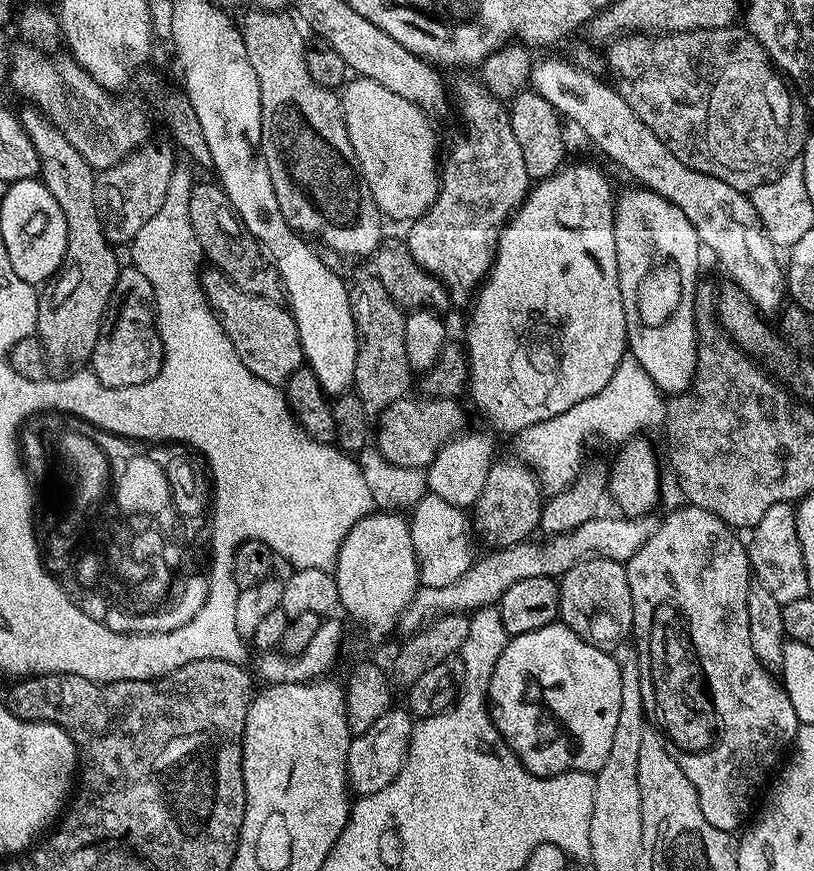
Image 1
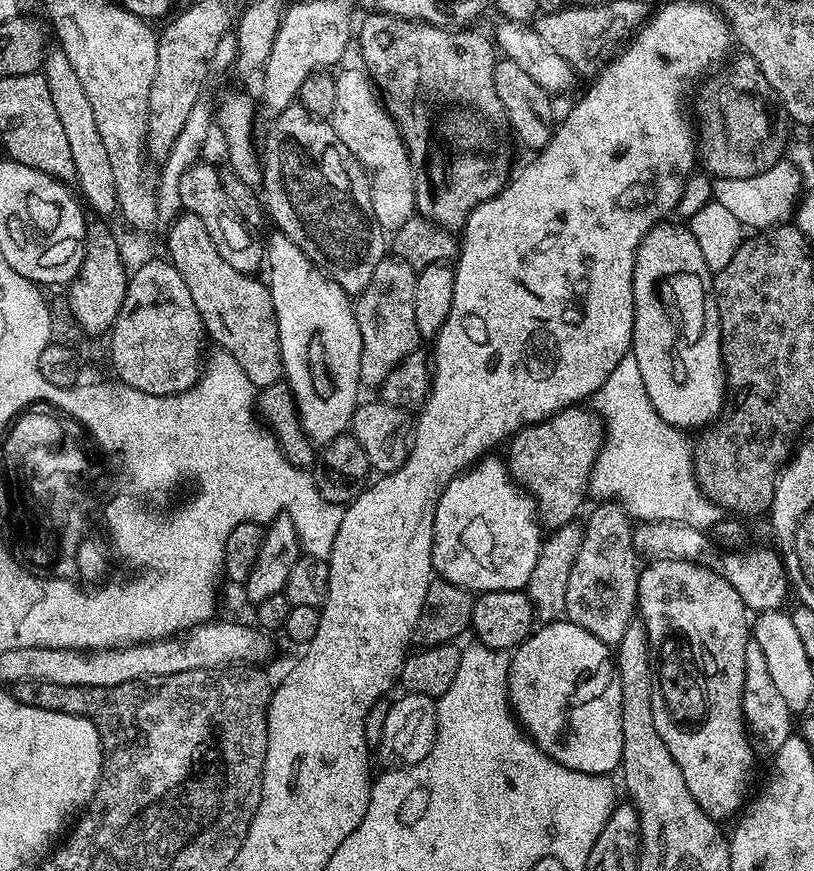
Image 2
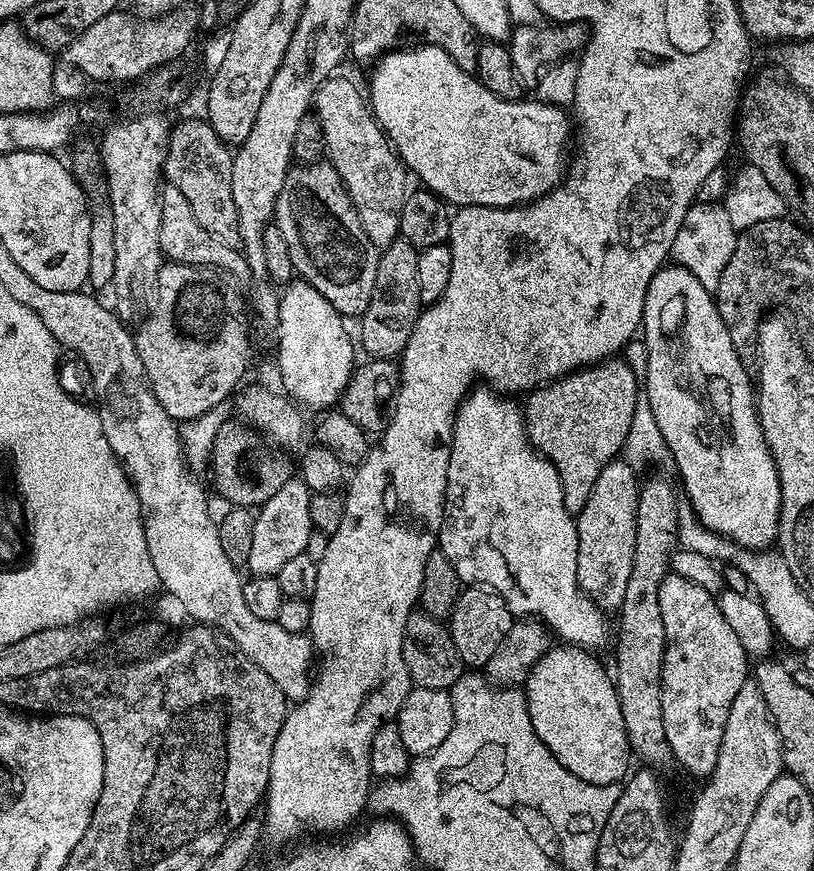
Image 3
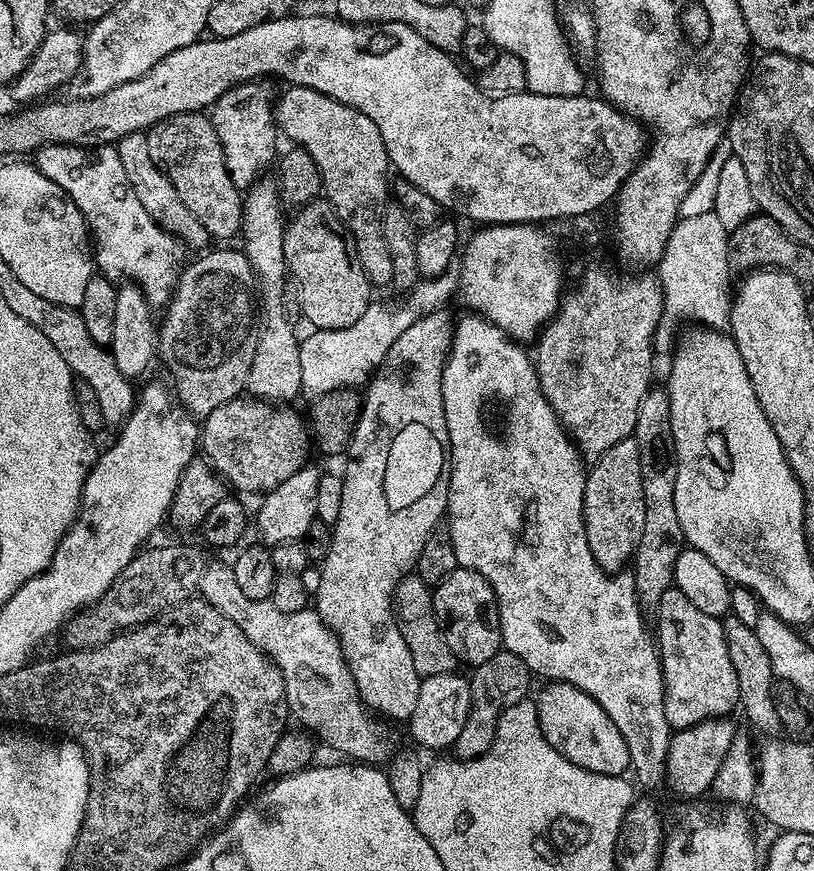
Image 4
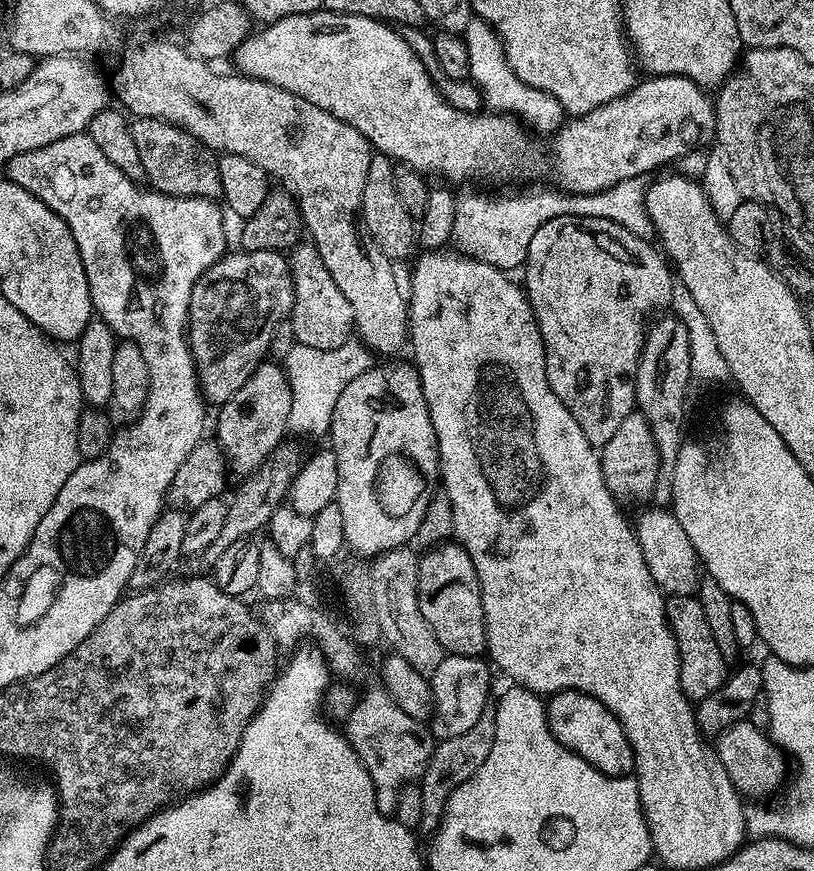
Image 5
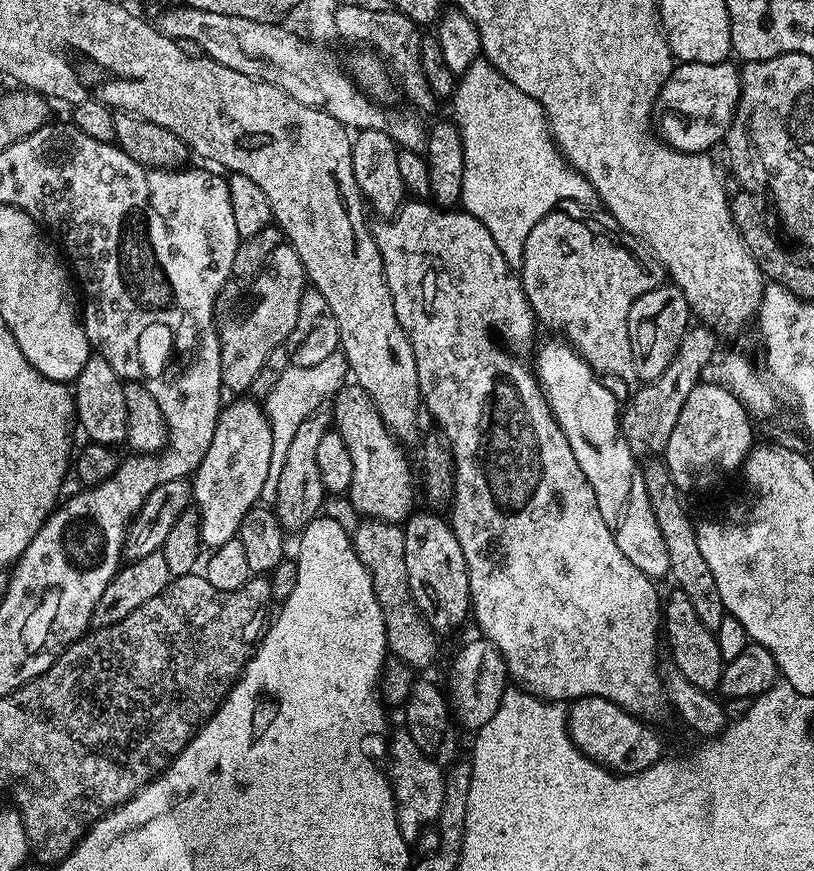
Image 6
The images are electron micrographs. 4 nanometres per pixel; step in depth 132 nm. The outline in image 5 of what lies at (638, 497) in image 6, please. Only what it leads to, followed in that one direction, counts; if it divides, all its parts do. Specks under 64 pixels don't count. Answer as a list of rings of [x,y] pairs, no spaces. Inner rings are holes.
[[[664,506],[651,507],[634,520],[634,531],[640,540],[646,566],[650,566],[650,574],[661,592],[691,596],[699,589],[702,579],[700,557],[696,555],[690,538],[686,538],[686,530],[682,530],[676,515]]]

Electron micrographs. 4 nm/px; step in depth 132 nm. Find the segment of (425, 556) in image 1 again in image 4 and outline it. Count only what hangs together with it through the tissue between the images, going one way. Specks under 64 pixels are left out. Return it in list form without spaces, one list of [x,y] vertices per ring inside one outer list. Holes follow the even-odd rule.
[[[467,314],[454,324],[452,333],[452,349],[448,352],[448,360],[444,363],[442,370],[442,406],[446,410],[446,430],[448,431],[448,459],[450,461],[446,469],[446,483],[448,485],[448,511],[446,513],[446,535],[452,541],[454,546],[454,554],[456,555],[456,563],[461,568],[469,568],[478,574],[482,574],[482,578],[486,578],[486,582],[490,582],[490,586],[496,595],[498,602],[498,614],[500,615],[500,639],[502,641],[503,651],[514,654],[518,658],[522,658],[522,662],[527,666],[529,673],[545,676],[543,679],[548,682],[559,682],[569,684],[570,686],[578,686],[578,690],[582,690],[586,694],[590,694],[590,698],[594,698],[594,702],[598,702],[598,706],[602,706],[602,710],[606,710],[606,714],[610,714],[610,722],[614,722],[614,726],[618,726],[618,730],[622,730],[622,738],[626,738],[626,750],[630,750],[630,762],[632,763],[631,771],[636,772],[635,779],[645,784],[648,788],[656,788],[666,780],[666,769],[664,763],[668,757],[668,747],[672,741],[673,729],[668,727],[666,714],[664,713],[664,668],[660,665],[660,654],[658,651],[657,641],[654,639],[653,633],[644,625],[645,609],[640,603],[636,587],[634,586],[634,578],[631,571],[625,570],[612,575],[603,572],[598,566],[598,562],[594,562],[594,554],[590,554],[590,542],[586,542],[586,526],[584,525],[584,477],[586,475],[586,464],[580,455],[579,448],[572,442],[571,436],[565,428],[560,425],[560,419],[554,414],[554,410],[540,389],[538,382],[538,374],[536,373],[536,365],[533,357],[523,352],[521,345],[513,340],[511,336],[506,335],[497,324],[492,324],[489,320],[484,319],[479,314]]]

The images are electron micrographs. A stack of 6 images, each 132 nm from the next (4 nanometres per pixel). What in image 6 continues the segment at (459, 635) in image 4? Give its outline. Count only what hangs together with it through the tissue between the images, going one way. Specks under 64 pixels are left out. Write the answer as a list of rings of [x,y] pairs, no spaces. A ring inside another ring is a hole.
[[[413,511],[402,524],[406,542],[406,574],[418,610],[433,632],[443,634],[454,631],[464,619],[467,621],[472,611],[468,567],[451,523],[435,511],[423,511]]]

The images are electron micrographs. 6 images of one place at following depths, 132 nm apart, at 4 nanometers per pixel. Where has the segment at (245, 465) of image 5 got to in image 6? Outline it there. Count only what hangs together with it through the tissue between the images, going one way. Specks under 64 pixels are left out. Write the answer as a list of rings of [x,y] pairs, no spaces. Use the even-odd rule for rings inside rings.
[[[255,399],[233,400],[236,400],[233,404],[221,407],[214,438],[210,438],[210,450],[206,450],[190,480],[194,508],[200,517],[198,540],[208,550],[237,539],[242,518],[261,503],[260,495],[267,484],[269,487],[274,472],[274,434],[267,414]]]

